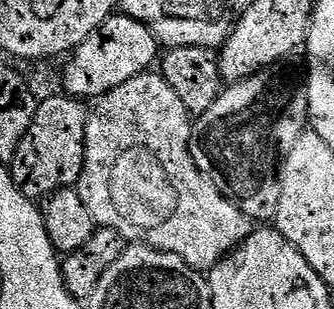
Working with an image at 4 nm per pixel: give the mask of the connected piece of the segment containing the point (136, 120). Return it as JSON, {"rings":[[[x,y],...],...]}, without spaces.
{"rings":[[[148,70],[142,72],[137,78],[117,86],[117,90],[108,92],[96,104],[99,105],[93,108],[93,111],[87,117],[83,172],[79,175],[77,185],[81,202],[85,202],[85,206],[89,206],[89,214],[93,214],[96,225],[99,228],[117,229],[123,236],[124,241],[147,244],[149,247],[162,252],[177,254],[190,268],[195,268],[204,274],[210,273],[212,268],[216,268],[223,261],[224,256],[230,256],[251,235],[253,221],[244,212],[237,210],[237,206],[233,206],[233,202],[229,202],[229,198],[225,198],[221,194],[221,190],[217,190],[217,186],[213,186],[213,182],[209,182],[209,178],[205,178],[205,174],[201,174],[201,170],[197,170],[197,162],[193,162],[193,154],[191,153],[193,117],[188,112],[185,102],[181,102],[181,98],[177,98],[177,94],[173,94],[169,82],[165,82],[158,71]]]}

